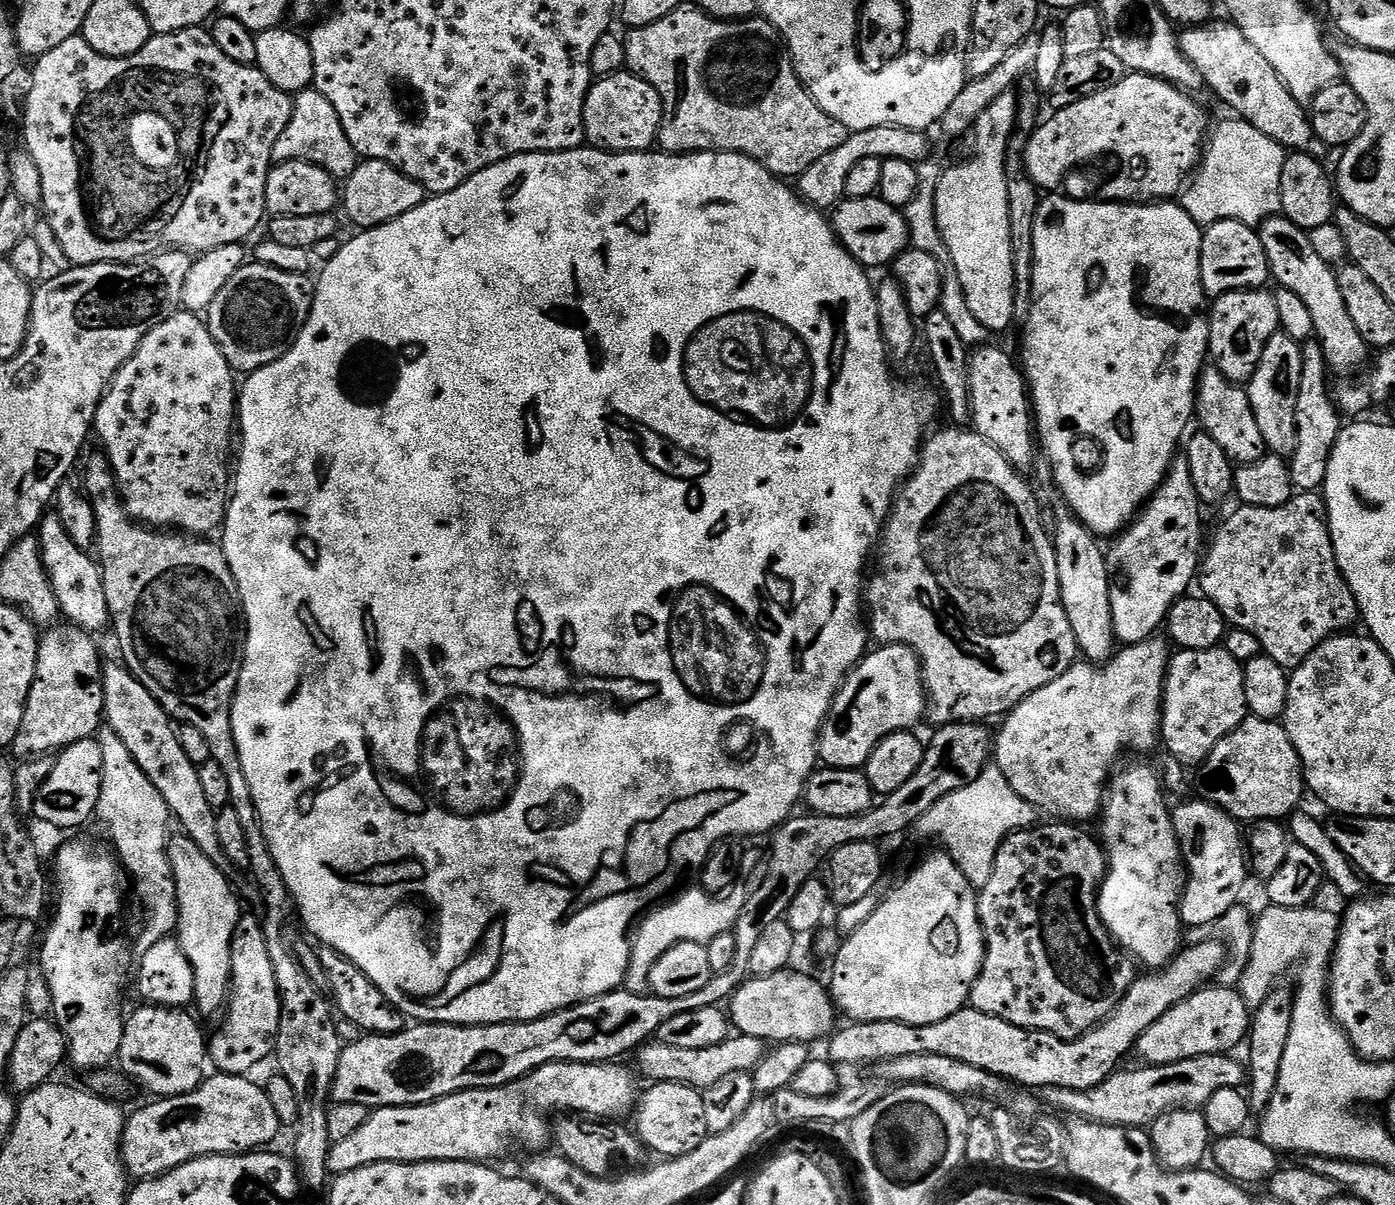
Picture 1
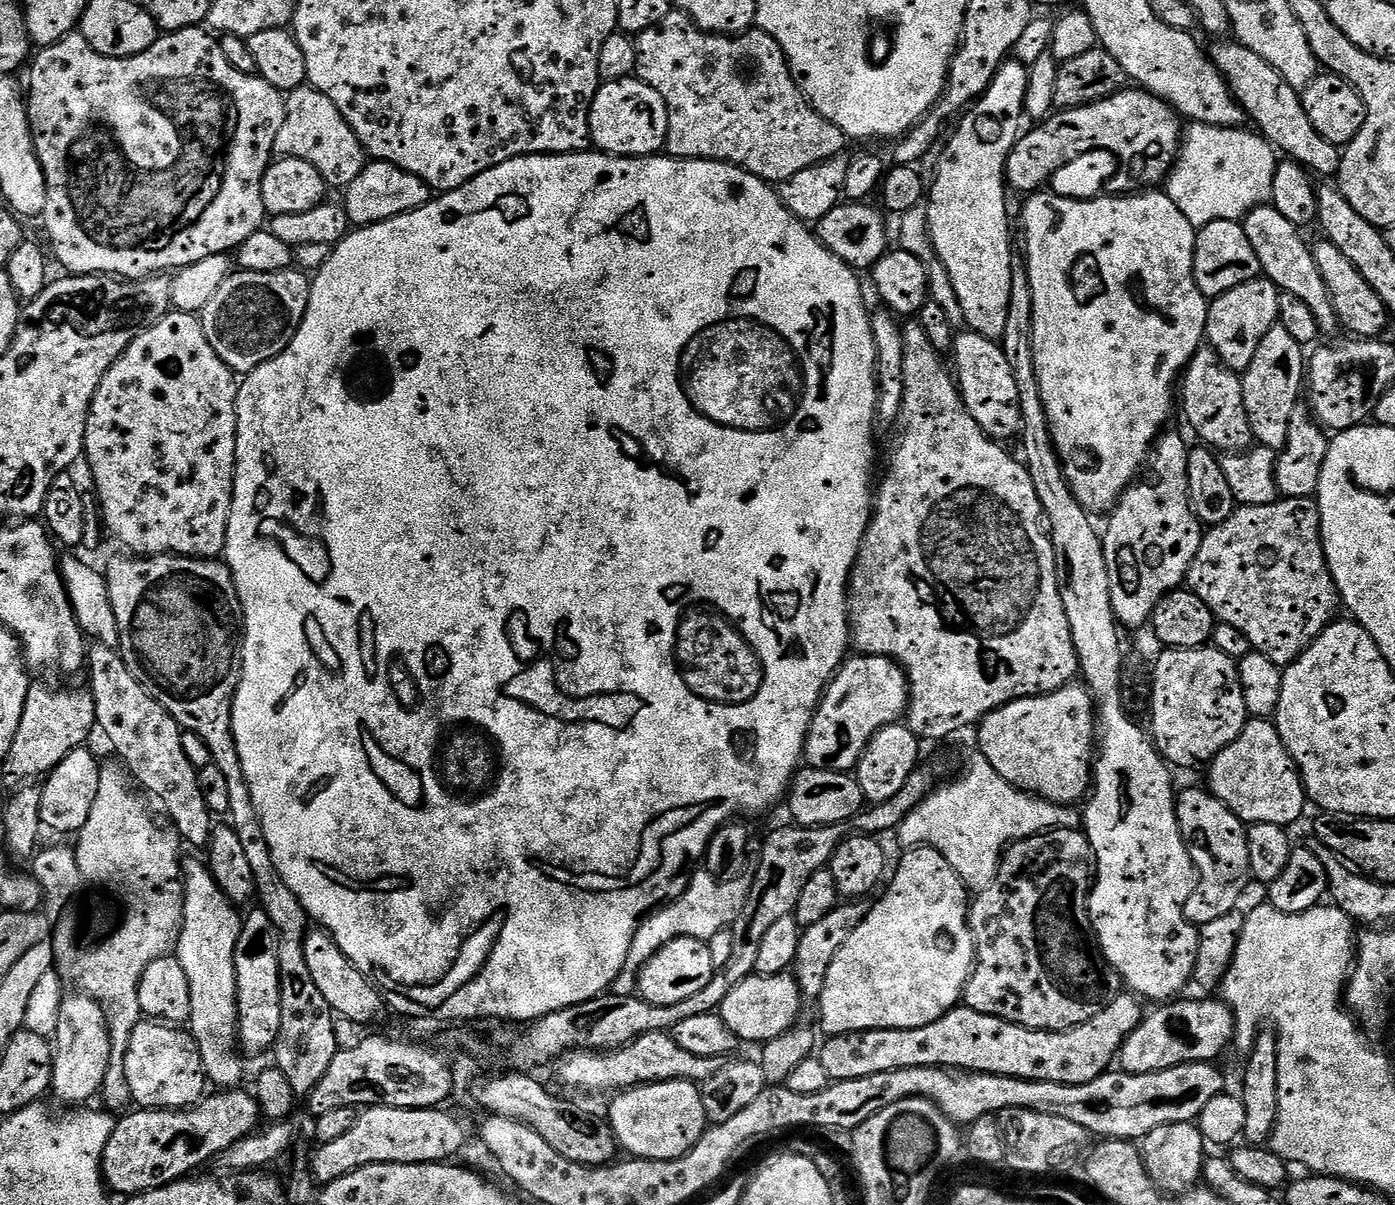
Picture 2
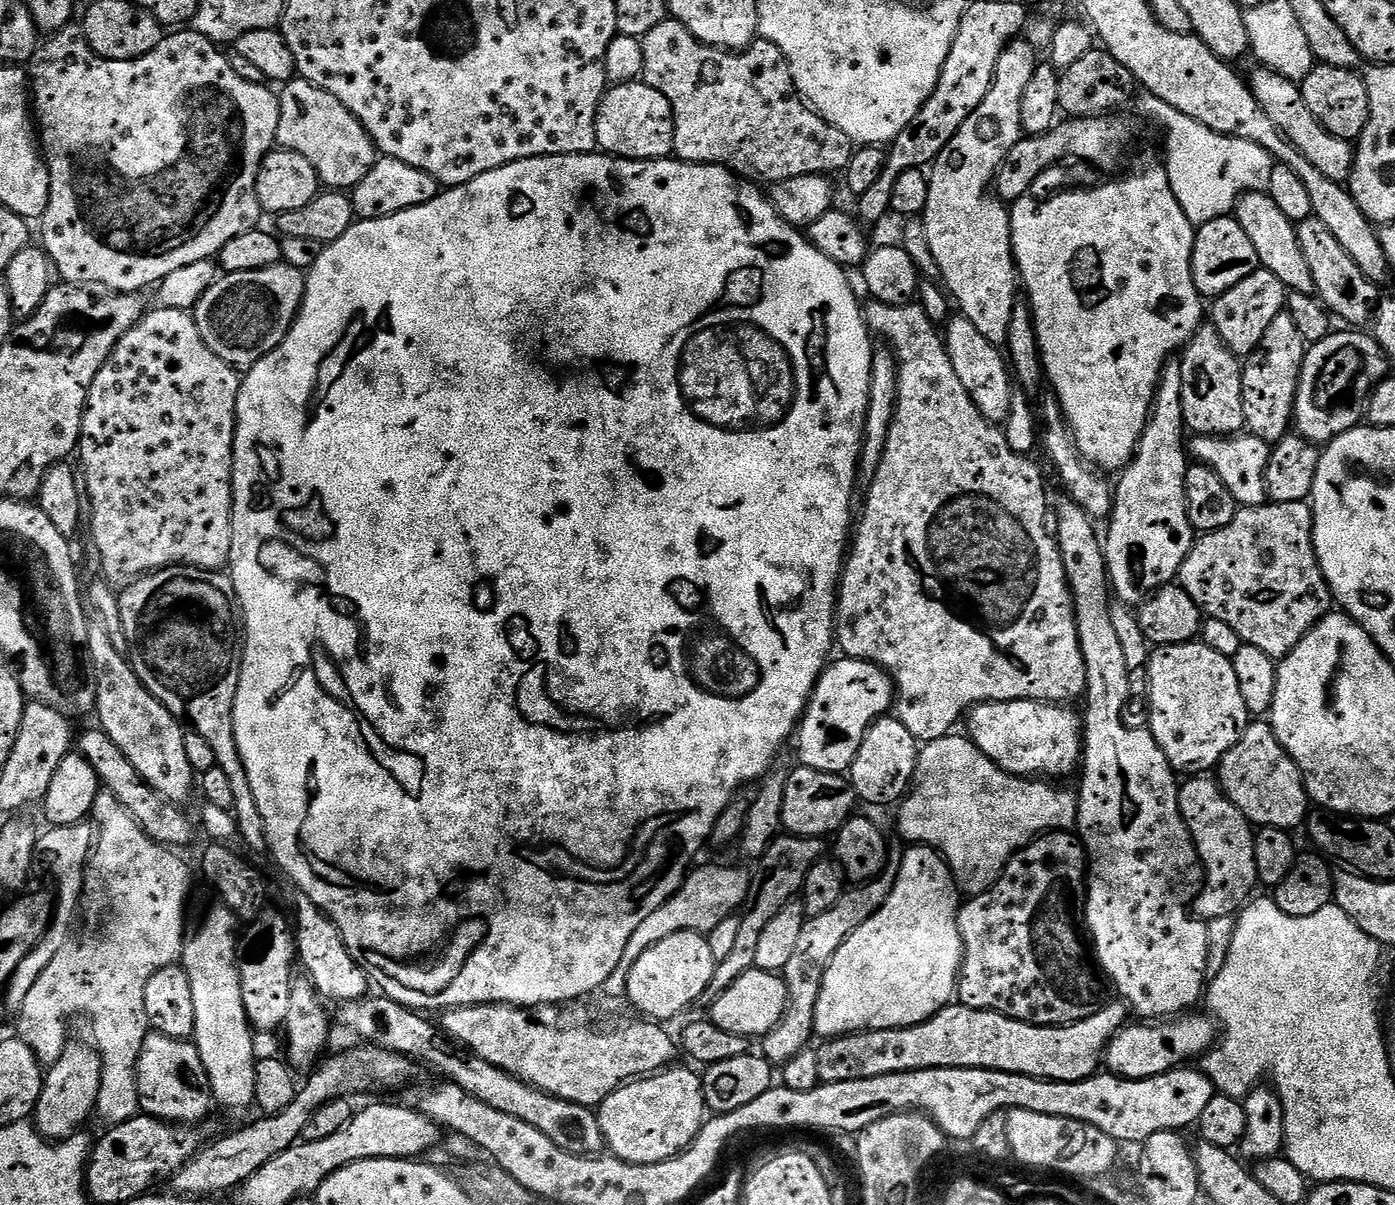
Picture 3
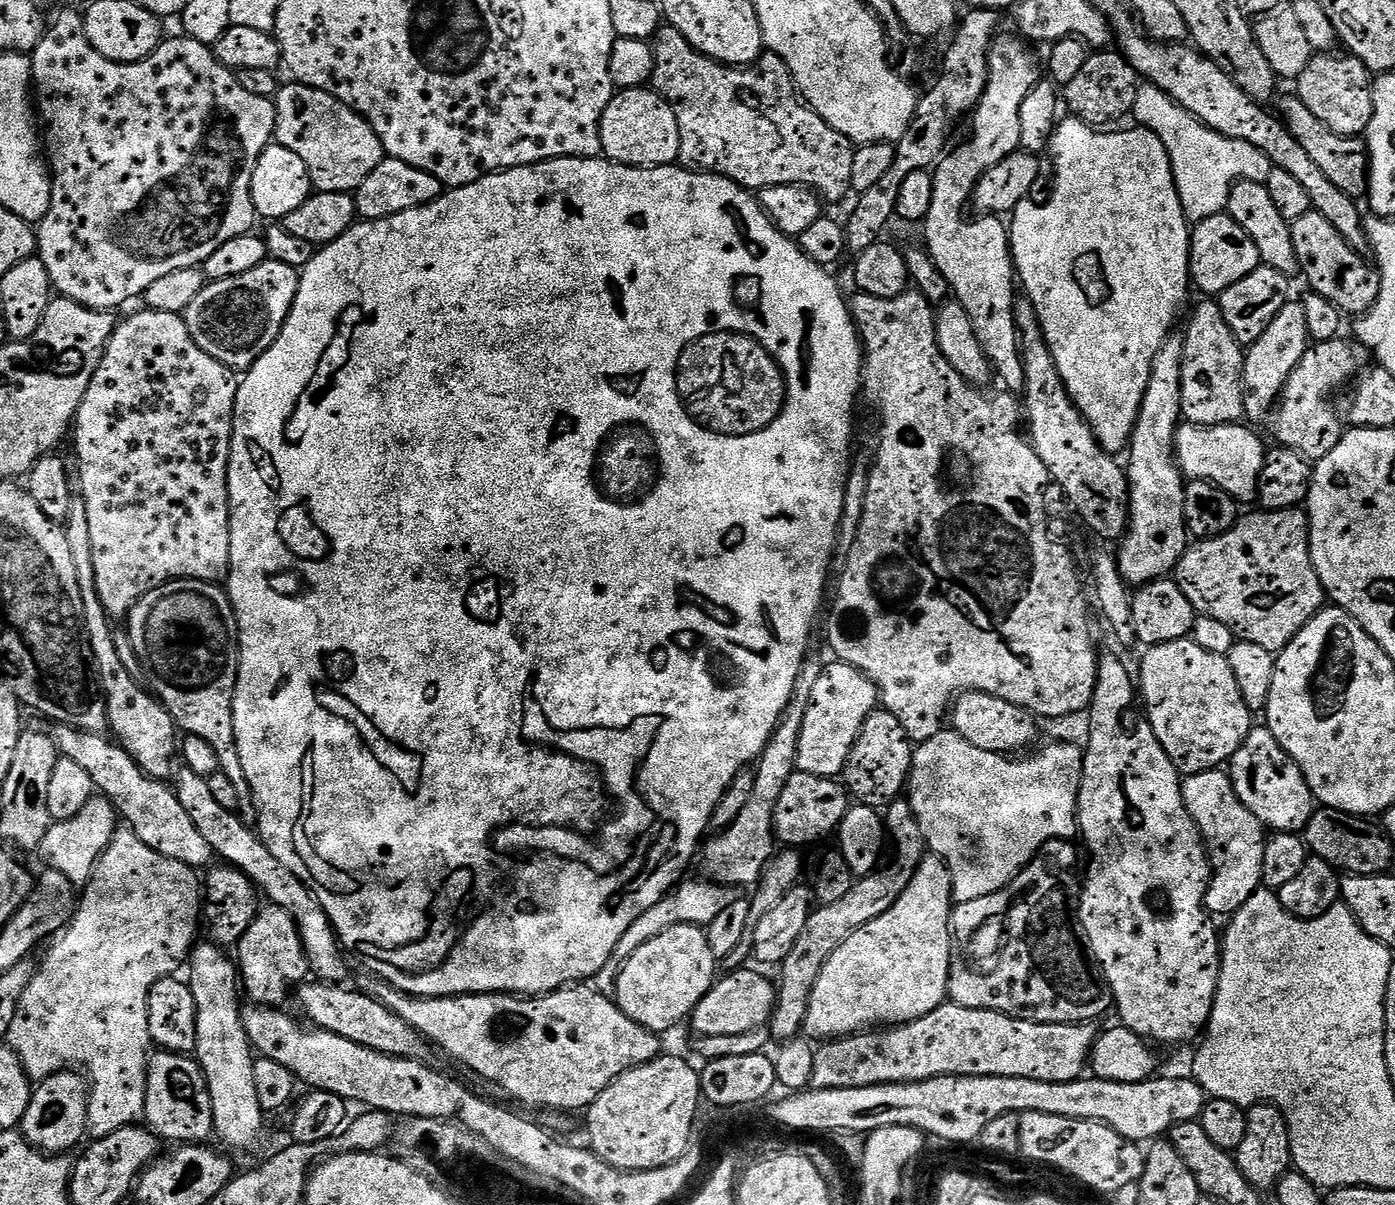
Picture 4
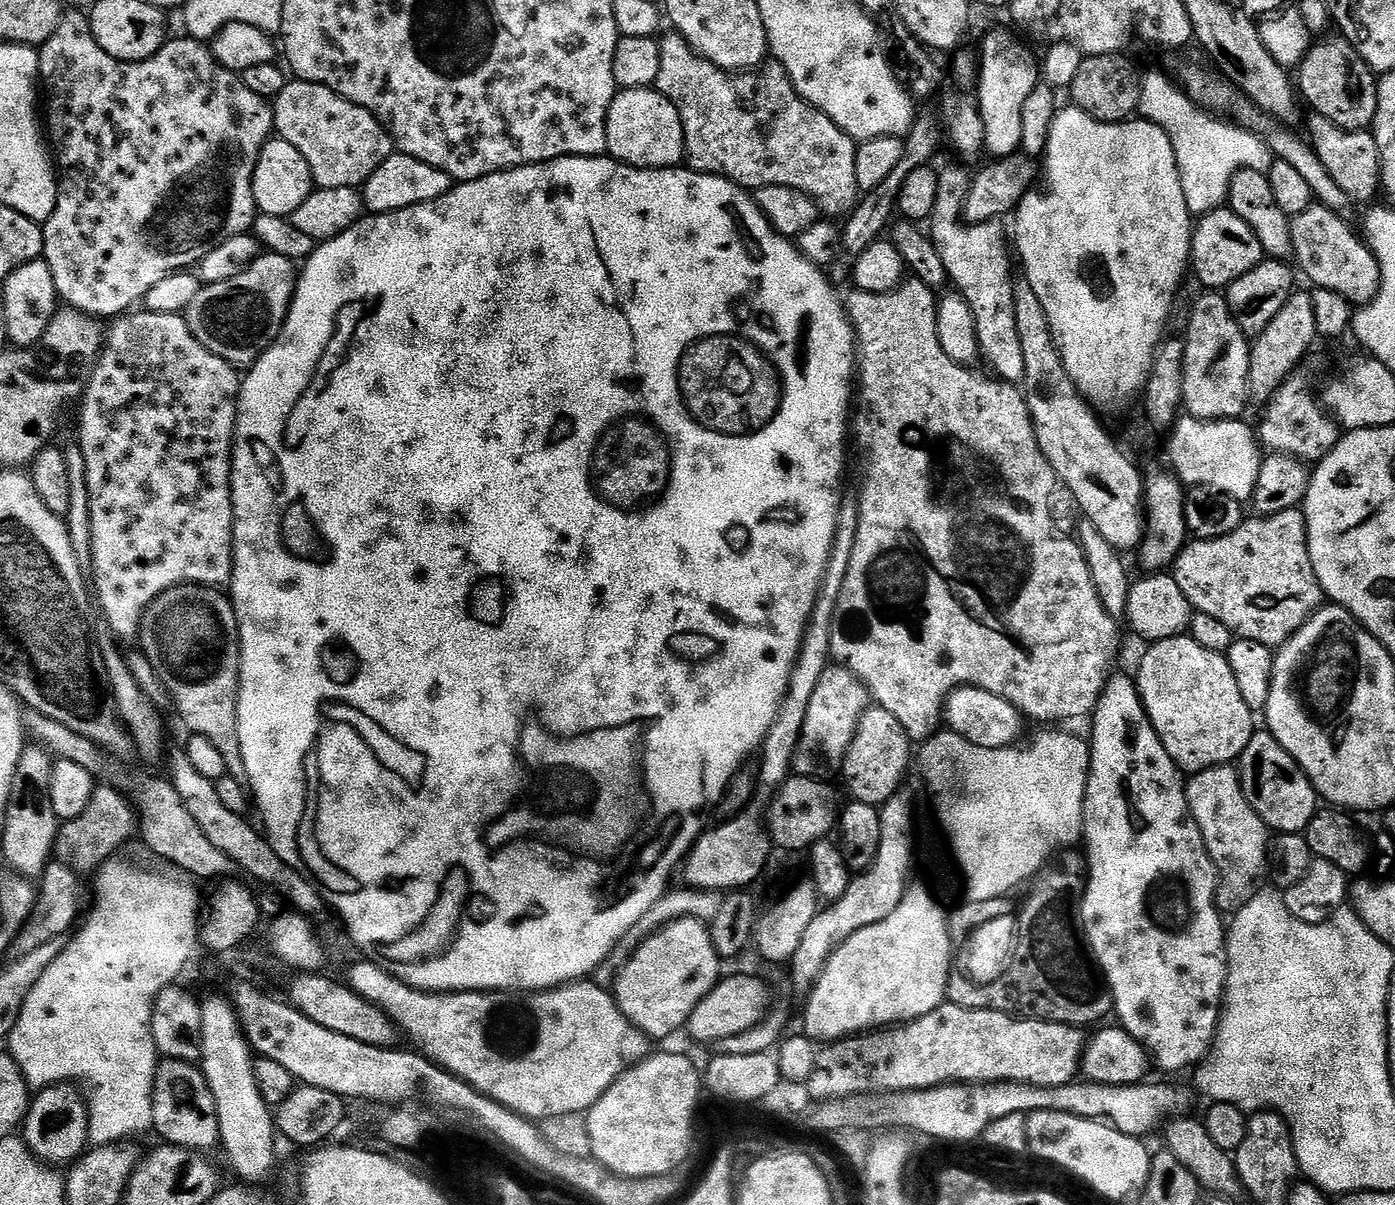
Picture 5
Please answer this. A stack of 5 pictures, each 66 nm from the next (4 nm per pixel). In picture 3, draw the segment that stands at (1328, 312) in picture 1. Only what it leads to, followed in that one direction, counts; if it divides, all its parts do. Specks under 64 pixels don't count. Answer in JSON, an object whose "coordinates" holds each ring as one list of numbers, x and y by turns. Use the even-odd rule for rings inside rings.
{"coordinates":[[1267,191,1244,193,1240,197,1240,201,1236,203,1234,219,1240,223,1242,230,1246,230,1246,235,1250,237,1250,243,1254,245,1254,250,1258,250,1260,267,1270,270,1270,274,1274,274,1274,278,1278,278,1278,282,1282,282,1285,289,1302,294,1315,293,1316,287,1314,278,1310,274,1310,265,1306,263,1306,254,1302,254,1302,246,1298,246,1297,225,1290,218,1286,218,1286,214,1282,214,1282,210,1278,210,1274,198,1270,198]]}

